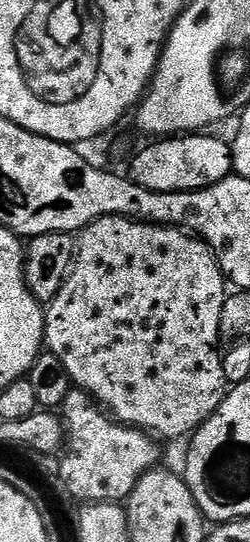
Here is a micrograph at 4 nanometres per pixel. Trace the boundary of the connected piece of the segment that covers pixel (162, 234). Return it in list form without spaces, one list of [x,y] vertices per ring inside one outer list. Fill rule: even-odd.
[[[104,216],[81,229],[75,240],[75,255],[71,271],[65,278],[65,285],[59,294],[45,308],[44,347],[59,362],[63,362],[67,374],[73,379],[80,391],[89,393],[94,401],[114,420],[128,424],[130,428],[140,428],[154,437],[165,440],[177,440],[180,436],[188,437],[197,431],[205,421],[211,419],[221,405],[227,388],[223,370],[223,352],[217,347],[223,344],[220,332],[220,318],[227,297],[227,281],[213,251],[204,240],[179,228],[166,228],[163,224],[142,224],[139,220],[128,220],[125,216]]]

